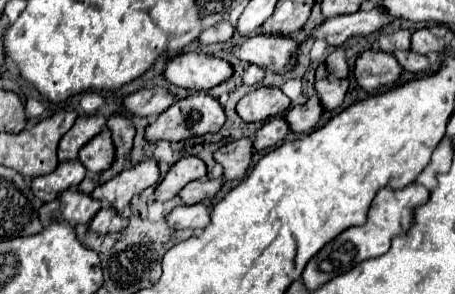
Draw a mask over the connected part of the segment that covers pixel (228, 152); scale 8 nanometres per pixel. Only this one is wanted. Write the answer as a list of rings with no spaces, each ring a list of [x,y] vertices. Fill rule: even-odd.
[[[250,138],[230,142],[216,150],[214,160],[224,168],[224,180],[242,180],[252,160]]]

